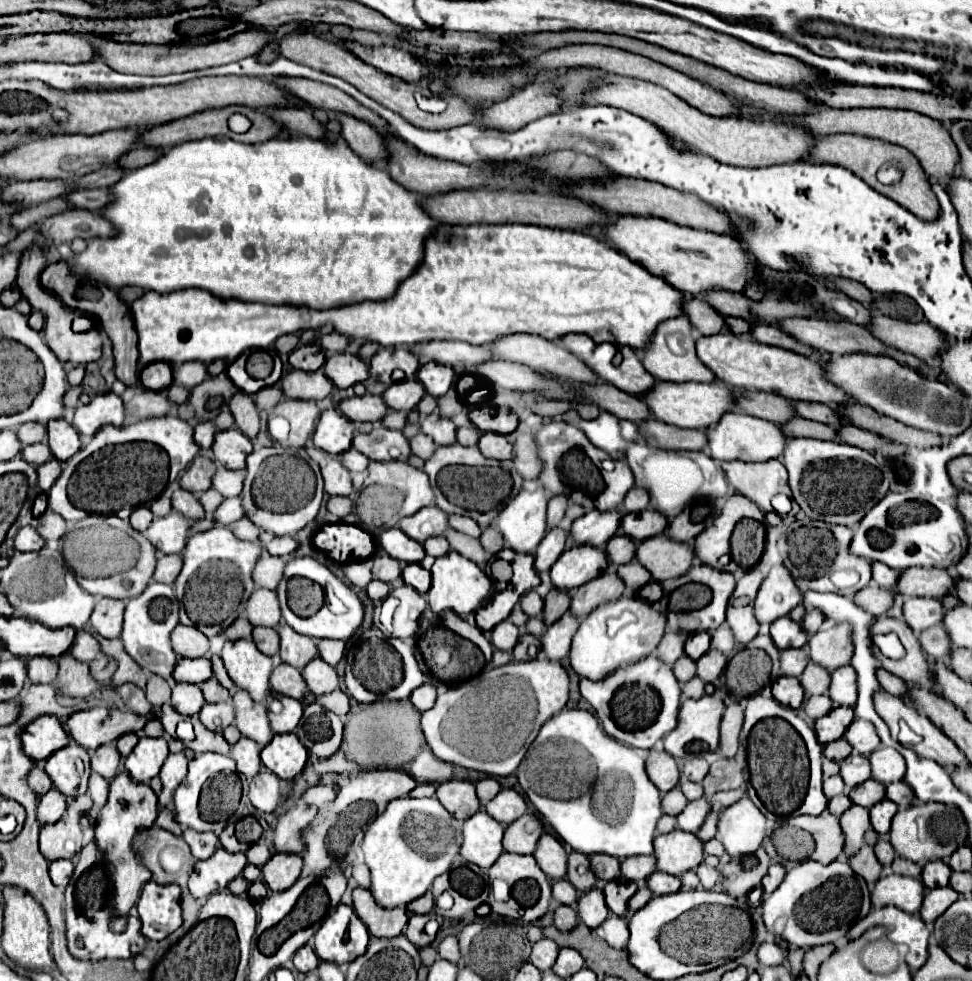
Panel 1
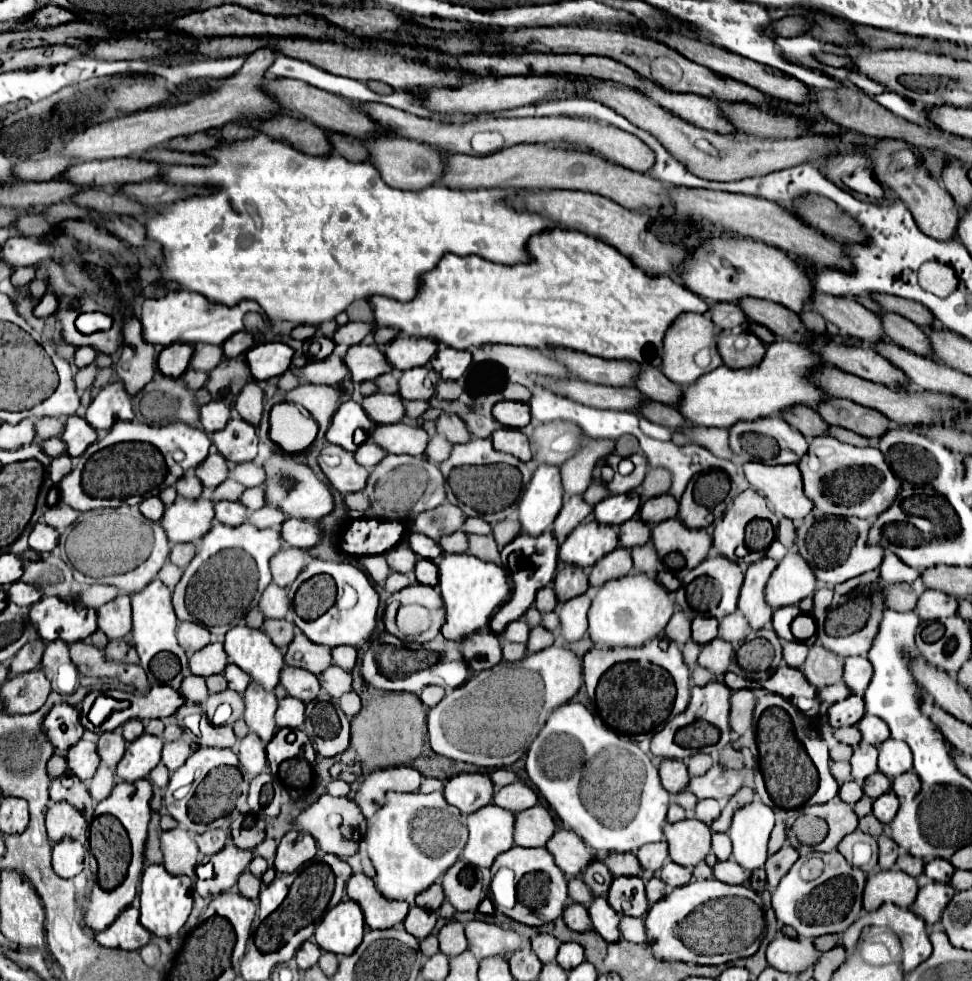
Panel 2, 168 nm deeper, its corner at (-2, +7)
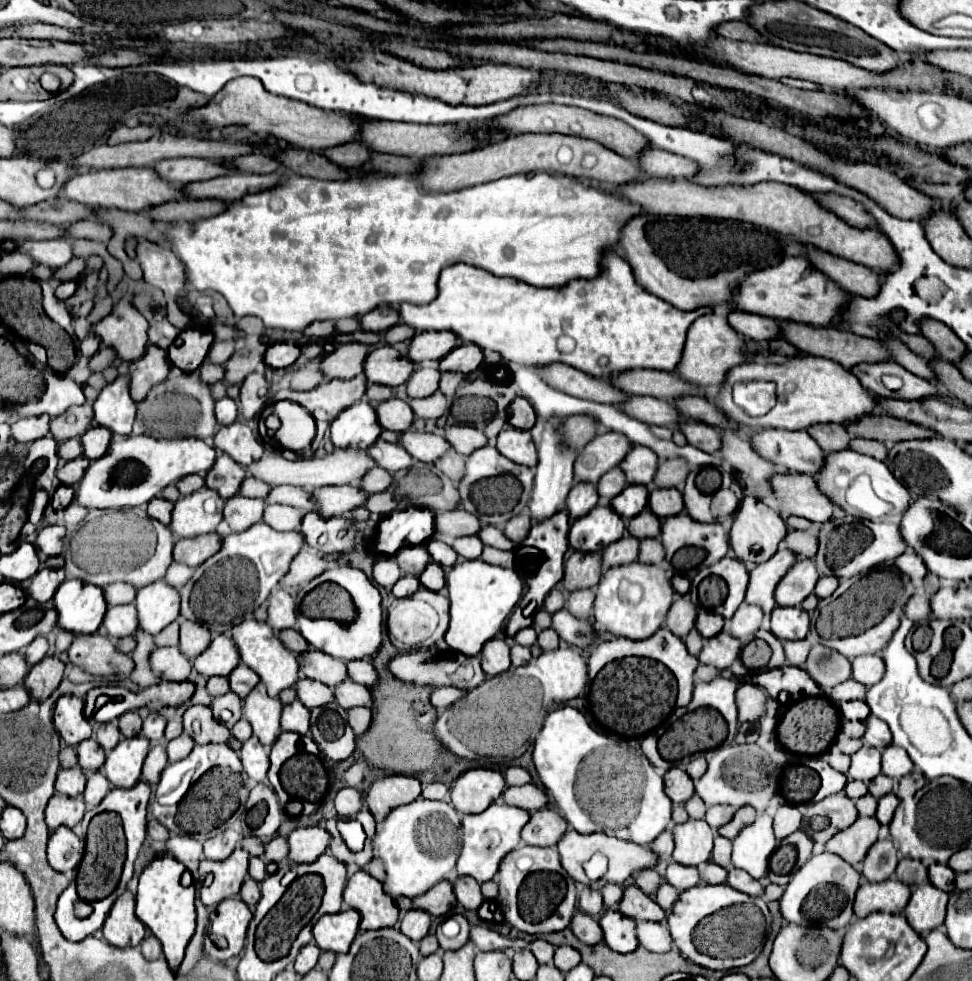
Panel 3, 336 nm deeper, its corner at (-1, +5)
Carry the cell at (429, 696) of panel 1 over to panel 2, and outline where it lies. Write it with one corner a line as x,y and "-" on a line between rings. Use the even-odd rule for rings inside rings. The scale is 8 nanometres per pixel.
429,685
427,689
421,691
421,701
427,705
427,707
433,707
437,705
443,697
445,697
445,689
443,687
437,687
437,685

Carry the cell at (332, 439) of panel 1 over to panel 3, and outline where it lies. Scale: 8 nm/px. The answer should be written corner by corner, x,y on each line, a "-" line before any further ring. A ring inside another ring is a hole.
358,401
332,421
330,431
336,447
358,445
360,449
368,449
382,433
382,427
374,407
368,401

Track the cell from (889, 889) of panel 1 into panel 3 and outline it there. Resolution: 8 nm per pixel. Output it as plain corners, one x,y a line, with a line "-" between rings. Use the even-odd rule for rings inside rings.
888,879
882,883
864,883
856,893
854,913
856,917
866,917
874,911
896,915
904,911
910,895
910,887
900,883
898,879

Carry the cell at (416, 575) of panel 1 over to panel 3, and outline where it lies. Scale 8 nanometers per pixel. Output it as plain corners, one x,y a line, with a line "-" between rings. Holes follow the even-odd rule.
430,563
424,573
420,575
420,583
430,589
430,591
440,591
444,589
446,585
446,579
444,579
444,569
438,565
438,563

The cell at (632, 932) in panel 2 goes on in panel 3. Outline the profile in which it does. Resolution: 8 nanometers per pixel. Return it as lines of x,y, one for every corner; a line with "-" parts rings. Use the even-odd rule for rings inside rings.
640,921
638,923
638,941
642,947
646,947
648,951
654,951
654,953
666,953
674,947
666,921
658,921
658,923

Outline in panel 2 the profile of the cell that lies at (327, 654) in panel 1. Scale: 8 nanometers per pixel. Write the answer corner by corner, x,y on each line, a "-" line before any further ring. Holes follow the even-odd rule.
339,645
339,647
331,649
331,657
333,657
335,665
339,665
345,671
351,671
357,661
357,649
351,645

